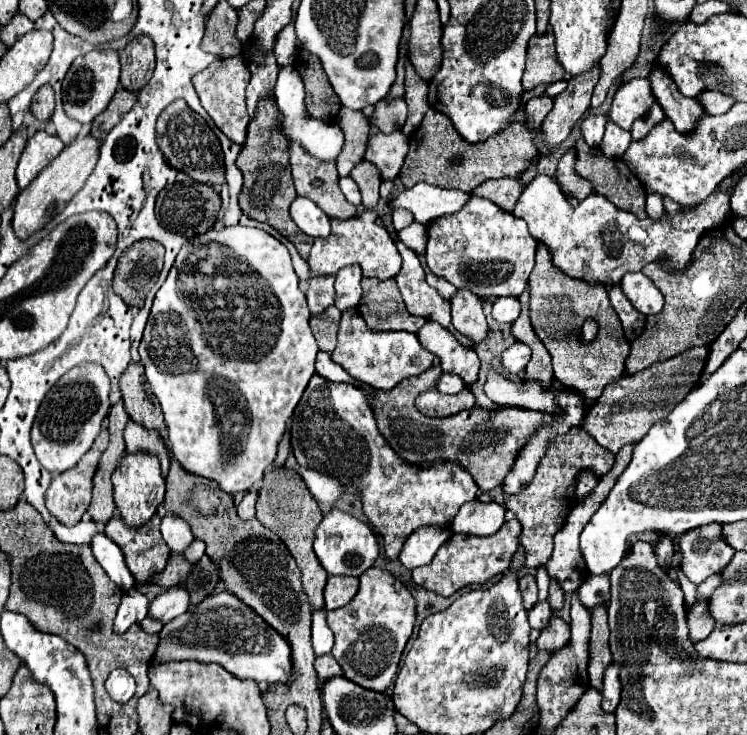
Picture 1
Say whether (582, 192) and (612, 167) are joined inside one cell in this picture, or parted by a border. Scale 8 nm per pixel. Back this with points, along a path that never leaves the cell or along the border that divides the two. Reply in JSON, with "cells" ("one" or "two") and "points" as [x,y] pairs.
{"cells":"two","points":[[574,147],[577,149],[575,172],[581,178],[591,182],[594,191]]}

